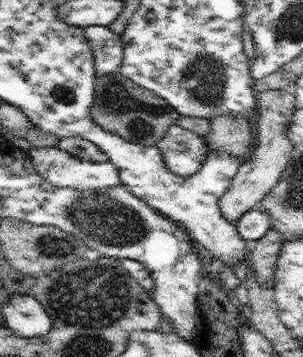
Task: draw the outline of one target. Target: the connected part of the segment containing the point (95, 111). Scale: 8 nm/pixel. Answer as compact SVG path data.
M119 70L97 76L94 102L89 111L92 120L106 132L117 134L128 142L142 146L154 146L181 117L166 100L122 76Z

